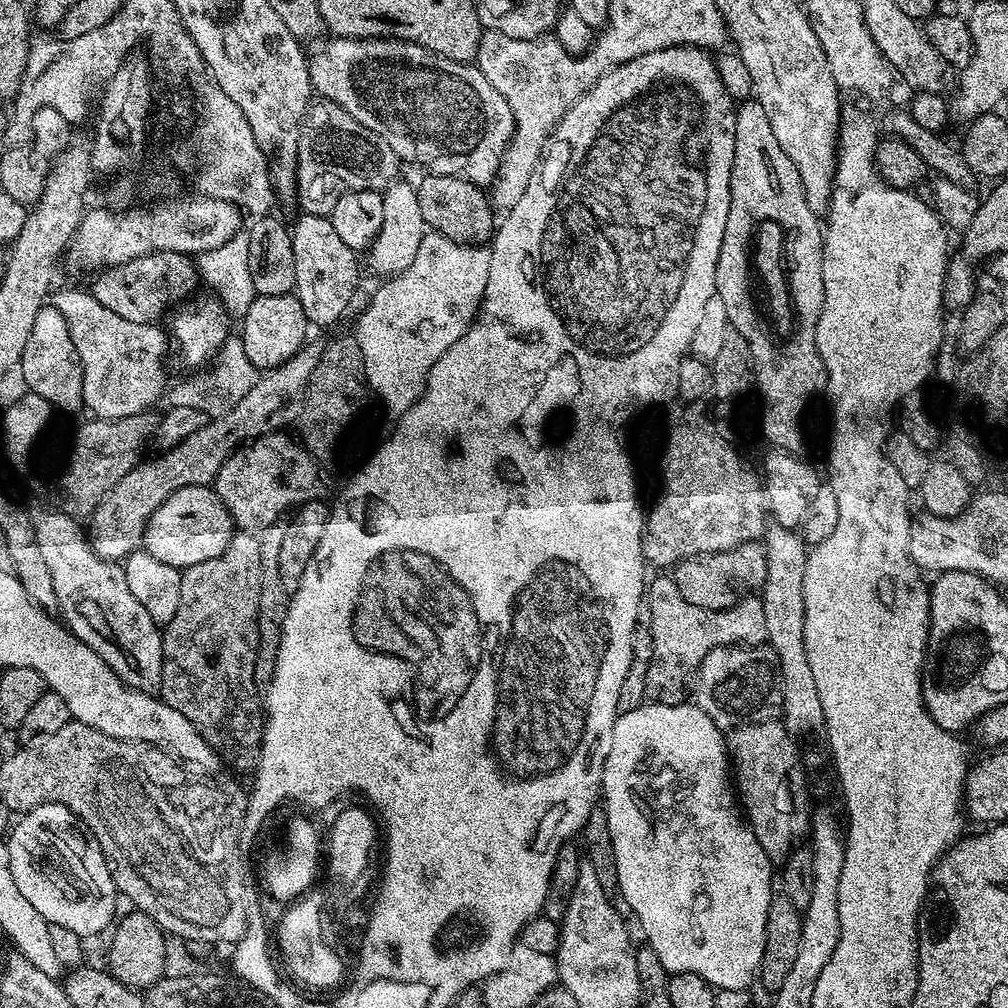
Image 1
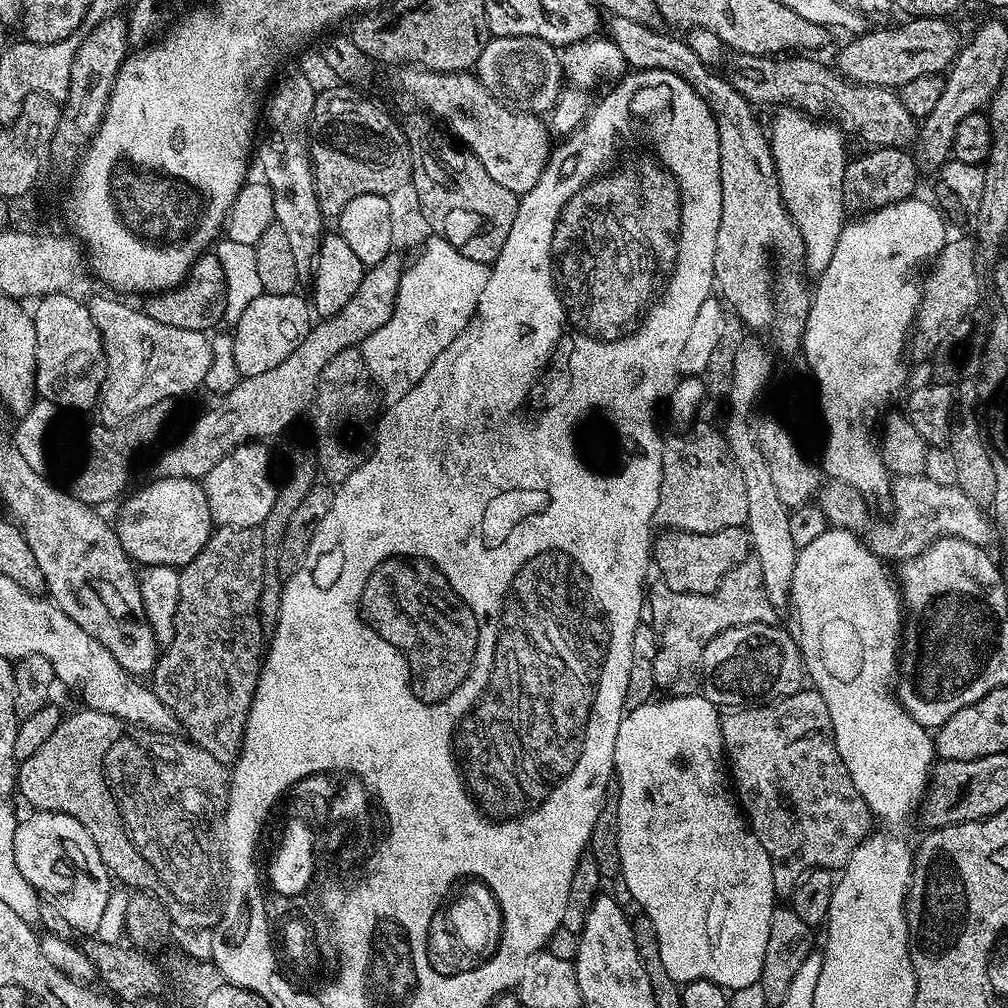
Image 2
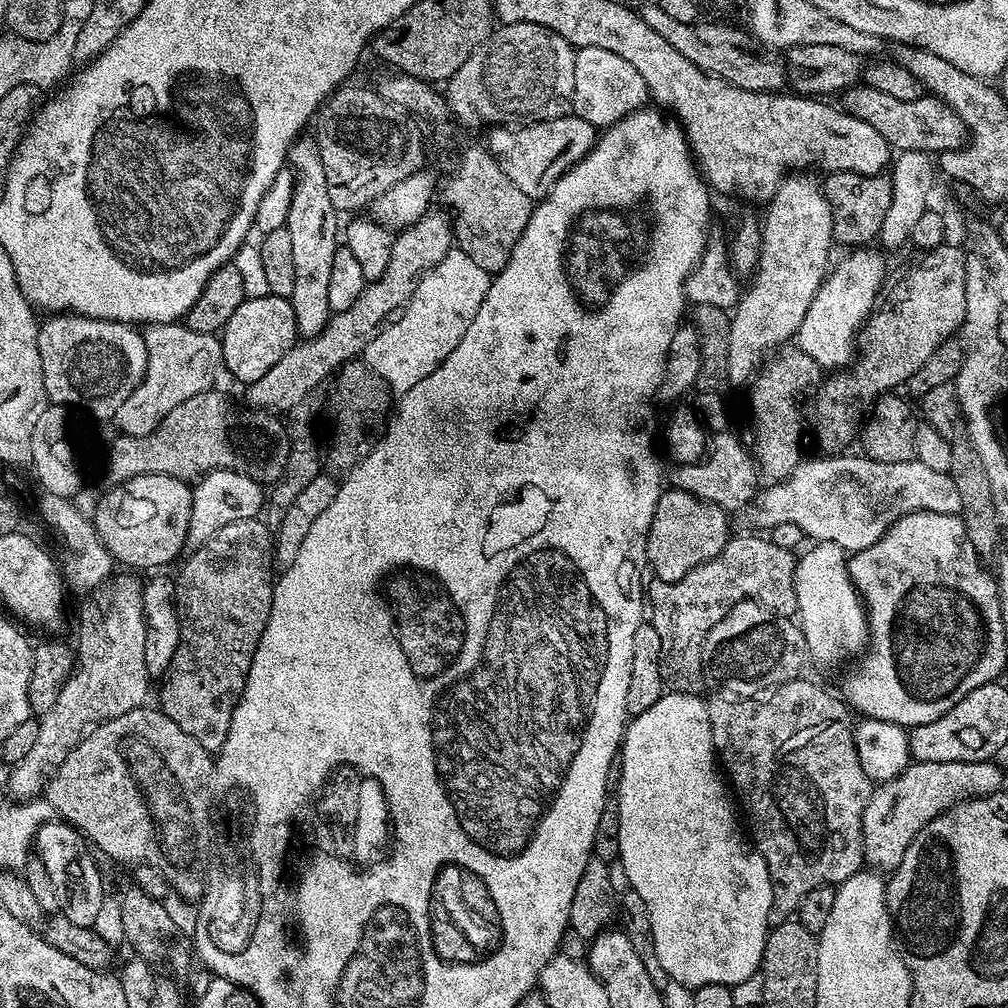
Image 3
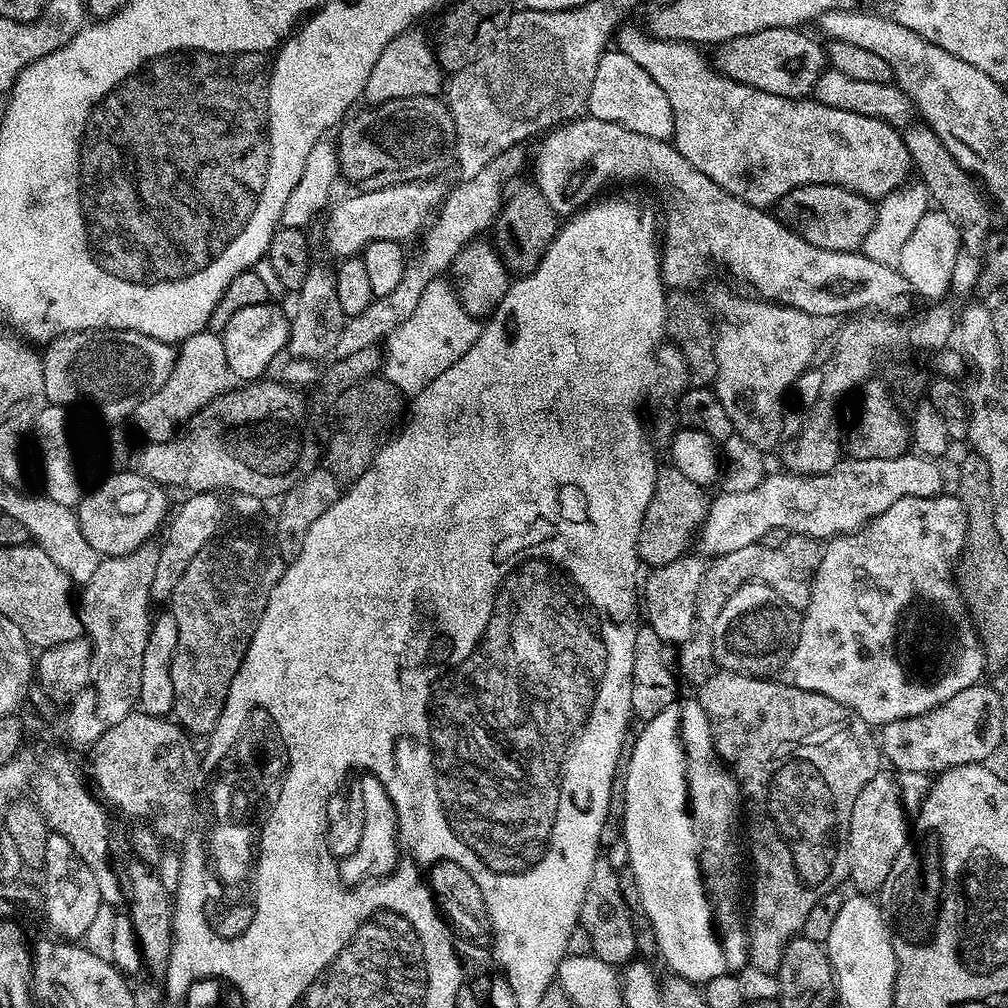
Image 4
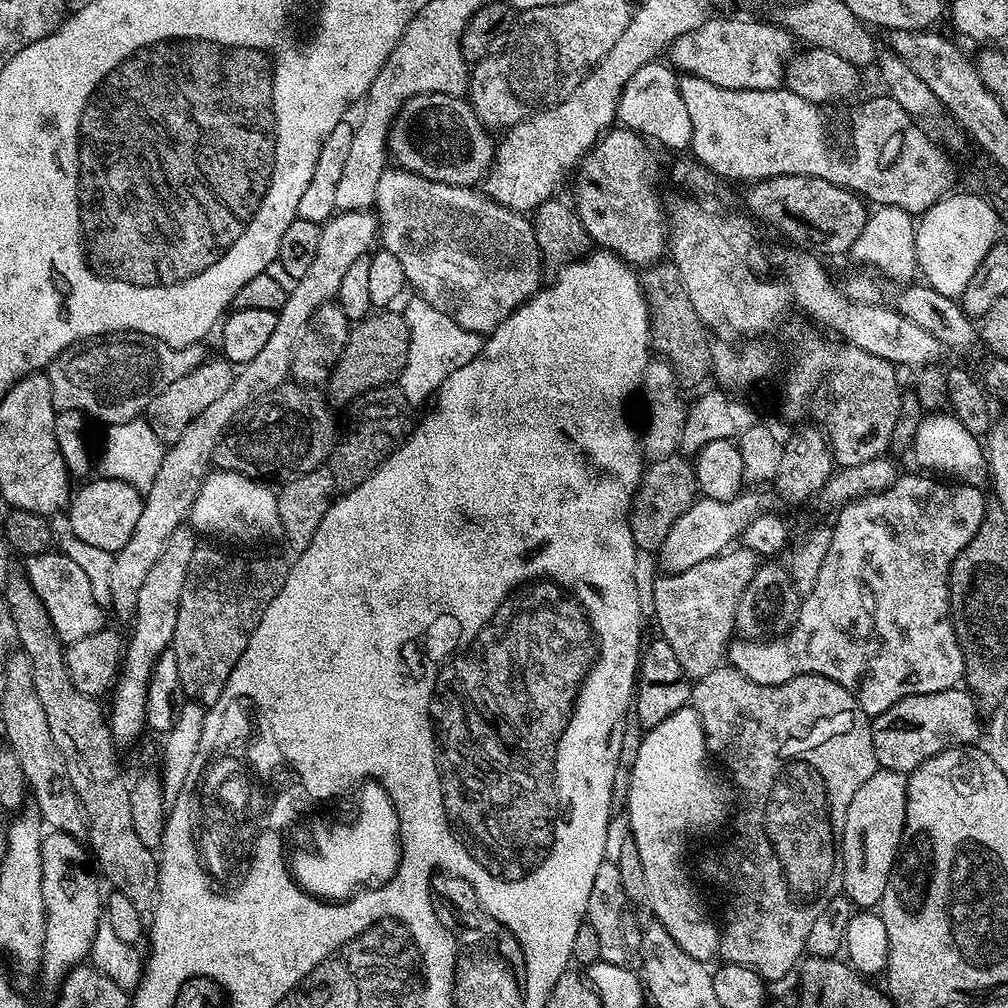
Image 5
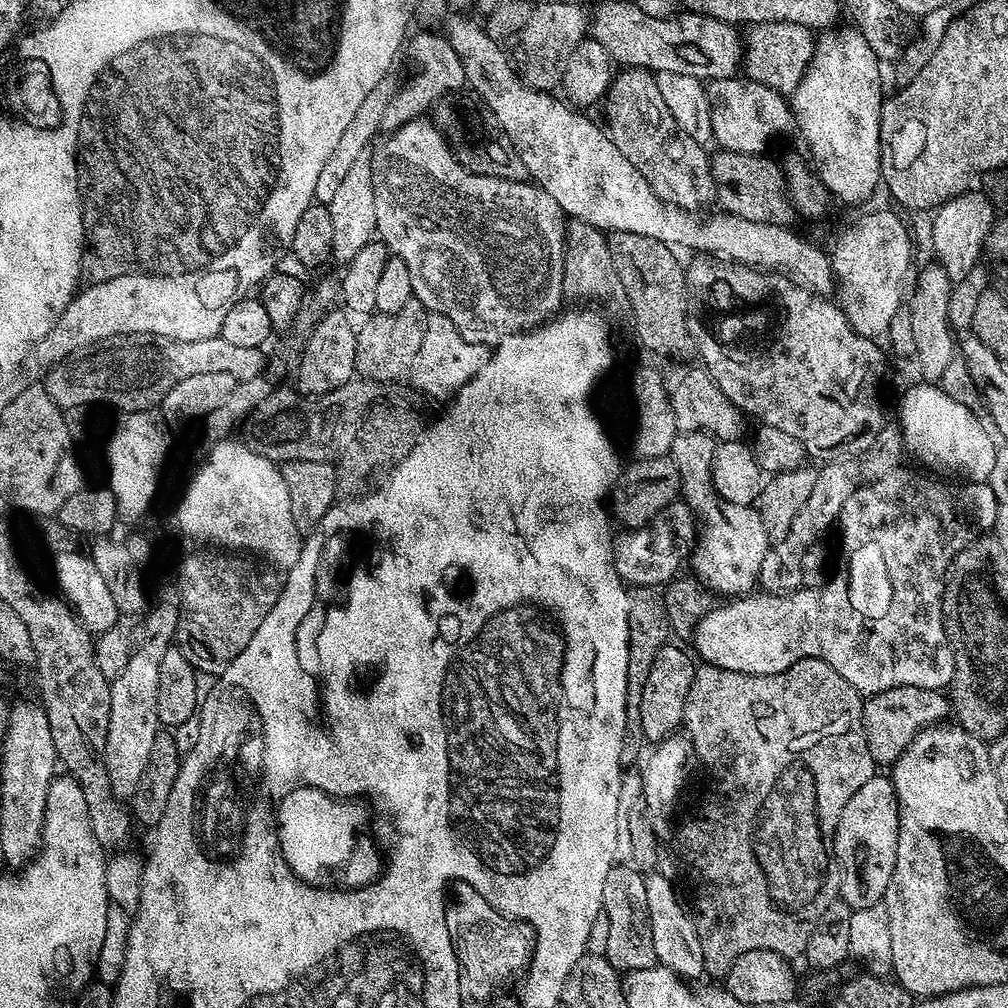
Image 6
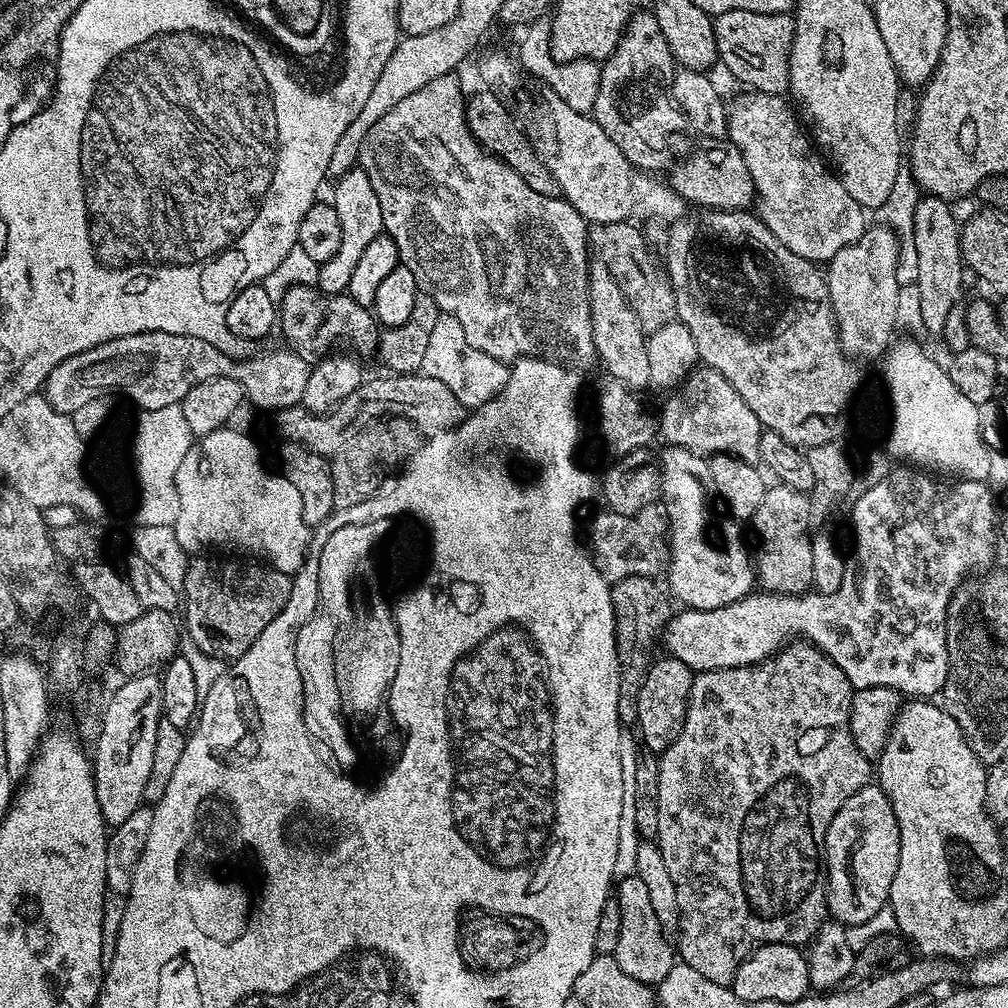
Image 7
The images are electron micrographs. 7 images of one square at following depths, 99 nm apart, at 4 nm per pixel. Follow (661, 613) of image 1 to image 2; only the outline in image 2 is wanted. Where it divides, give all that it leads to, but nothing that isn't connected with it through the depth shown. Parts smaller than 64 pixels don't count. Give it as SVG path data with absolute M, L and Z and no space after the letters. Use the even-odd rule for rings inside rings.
M755 558L735 564L712 592L690 594L675 592L663 582L651 589L646 600L652 607L650 623L658 638L658 654L654 658L654 682L661 693L668 696L694 696L701 691L700 663L708 644L718 634L743 624L776 624L778 610L770 602L764 589L764 575Z

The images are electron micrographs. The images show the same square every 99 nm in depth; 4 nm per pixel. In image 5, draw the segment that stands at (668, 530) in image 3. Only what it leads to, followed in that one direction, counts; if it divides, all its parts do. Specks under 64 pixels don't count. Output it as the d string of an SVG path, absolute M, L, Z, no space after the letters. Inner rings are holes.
M677 454L670 458L651 461L640 478L636 495L632 497L632 515L628 517L628 525L637 549L641 553L659 553L662 542L666 542L666 534L670 534L670 526L678 522L680 515L697 498L696 469L687 455Z

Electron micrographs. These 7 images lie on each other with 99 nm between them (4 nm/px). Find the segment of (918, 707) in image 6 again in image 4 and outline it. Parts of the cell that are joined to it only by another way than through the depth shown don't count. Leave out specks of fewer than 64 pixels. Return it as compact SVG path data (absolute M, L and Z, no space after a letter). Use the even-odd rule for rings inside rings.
M981 682L970 686L960 693L954 694L946 702L942 702L934 710L910 718L898 718L894 722L883 725L878 732L880 755L888 760L893 769L898 772L923 772L925 774L939 774L948 768L959 764L983 764L996 752L996 747L1004 738L1003 708L1001 693L995 688L987 688L987 683Z

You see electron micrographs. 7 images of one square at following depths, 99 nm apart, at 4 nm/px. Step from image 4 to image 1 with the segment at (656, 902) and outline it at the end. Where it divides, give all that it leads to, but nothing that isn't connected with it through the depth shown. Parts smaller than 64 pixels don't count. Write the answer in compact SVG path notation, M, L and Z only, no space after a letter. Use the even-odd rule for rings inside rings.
M645 702L639 708L619 713L614 722L614 738L610 742L610 754L606 758L604 777L600 786L602 805L606 810L614 857L618 866L618 892L629 902L634 920L640 923L640 928L644 931L646 944L658 954L659 961L669 974L673 972L698 974L706 978L706 982L710 982L713 988L725 992L748 990L752 980L754 984L757 979L763 958L774 864L769 860L766 850L762 850L758 838L754 838L754 830L748 824L738 803L738 792L730 775L730 753L725 733L692 702L682 704Z

